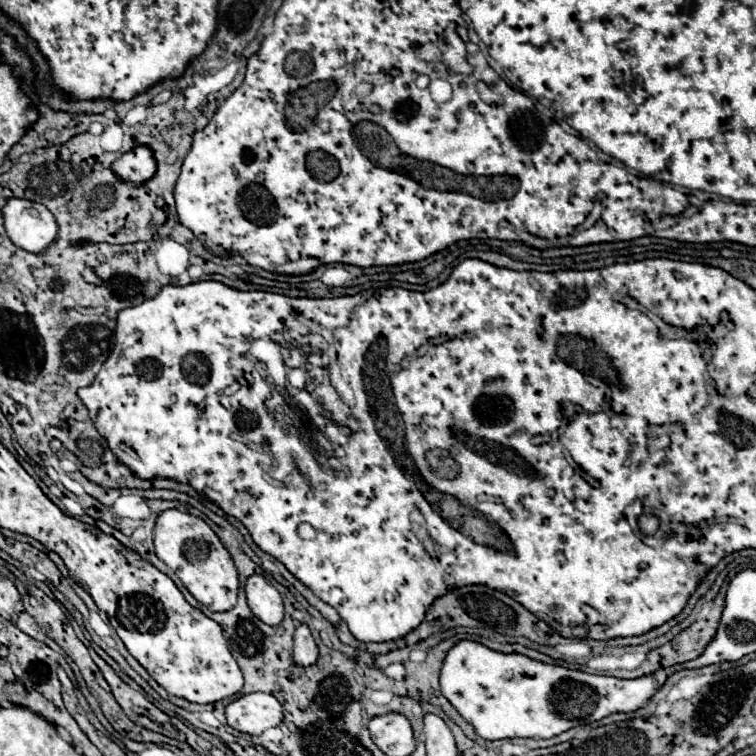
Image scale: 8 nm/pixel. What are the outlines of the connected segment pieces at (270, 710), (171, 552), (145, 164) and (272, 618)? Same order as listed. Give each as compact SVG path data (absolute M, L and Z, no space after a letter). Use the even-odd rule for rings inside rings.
M249 693L233 699L225 709L225 717L233 729L249 735L261 735L265 729L281 725L283 707L269 693Z
M177 509L163 511L155 523L155 555L173 569L189 593L211 611L229 611L237 603L239 579L235 563L203 519Z
M135 147L129 153L123 153L115 163L113 163L113 173L123 179L123 181L133 181L133 183L145 183L149 177L155 173L155 159L151 149L147 147Z
M251 575L245 583L245 593L251 611L263 623L279 625L283 621L283 599L263 575Z

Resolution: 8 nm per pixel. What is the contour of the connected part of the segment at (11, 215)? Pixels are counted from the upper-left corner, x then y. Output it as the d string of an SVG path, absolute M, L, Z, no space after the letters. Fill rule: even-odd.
M13 197L3 207L3 219L9 239L29 253L43 253L57 237L57 221L41 203Z

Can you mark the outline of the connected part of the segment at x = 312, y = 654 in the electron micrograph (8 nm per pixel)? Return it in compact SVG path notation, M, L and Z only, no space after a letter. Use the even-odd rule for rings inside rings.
M299 625L295 631L295 663L297 665L313 665L319 657L317 643L307 625Z

